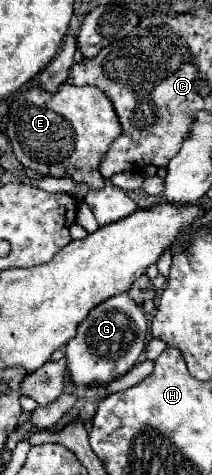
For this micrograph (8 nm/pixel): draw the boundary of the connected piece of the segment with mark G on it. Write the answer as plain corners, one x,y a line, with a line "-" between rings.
124,292
104,300
88,318
78,326
78,334
66,344
66,358
72,382
76,386
88,386
90,382
106,384
126,374
144,350
148,324
142,308

